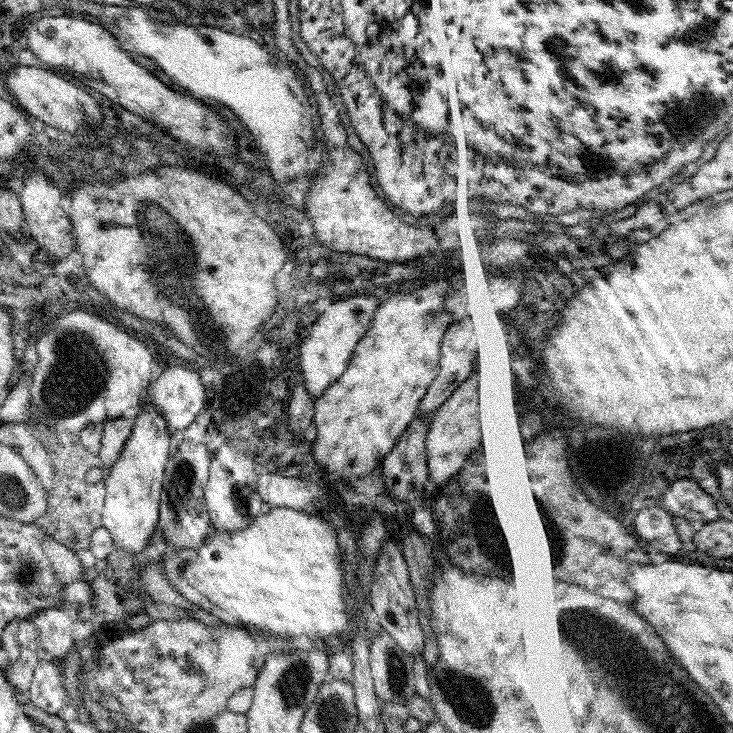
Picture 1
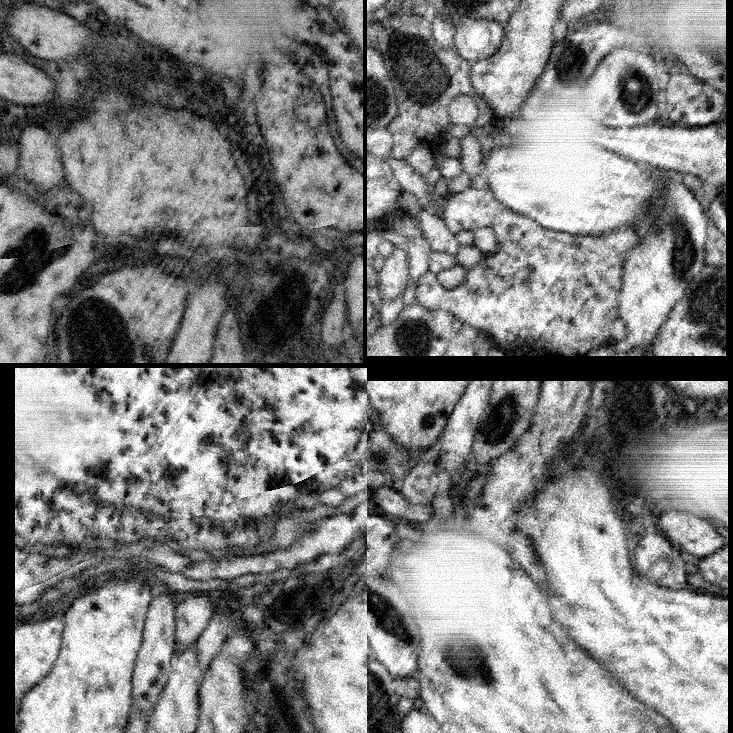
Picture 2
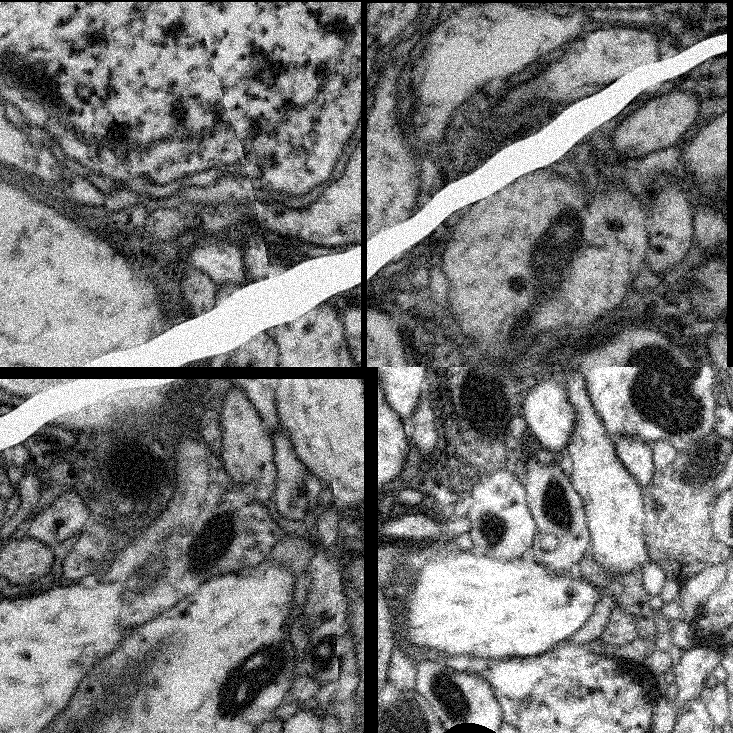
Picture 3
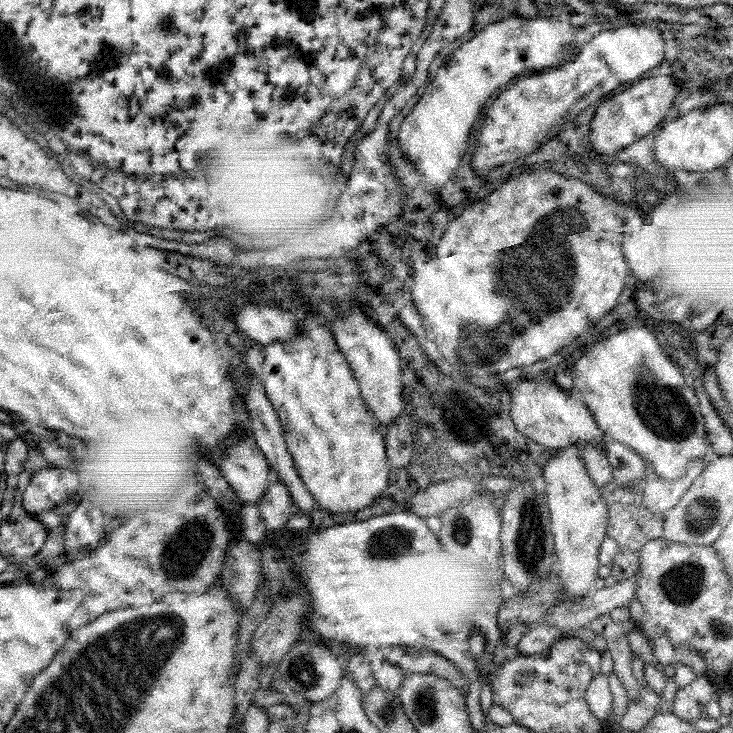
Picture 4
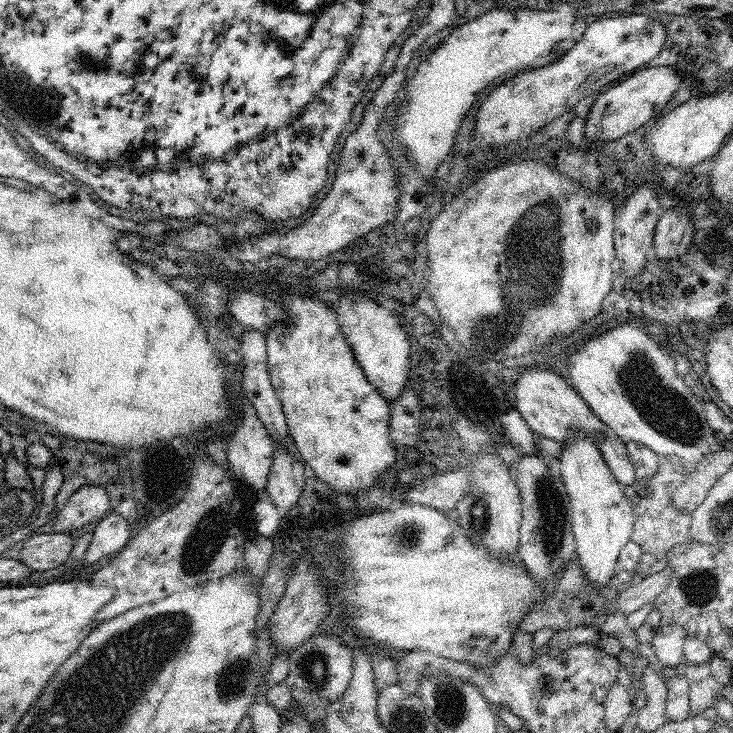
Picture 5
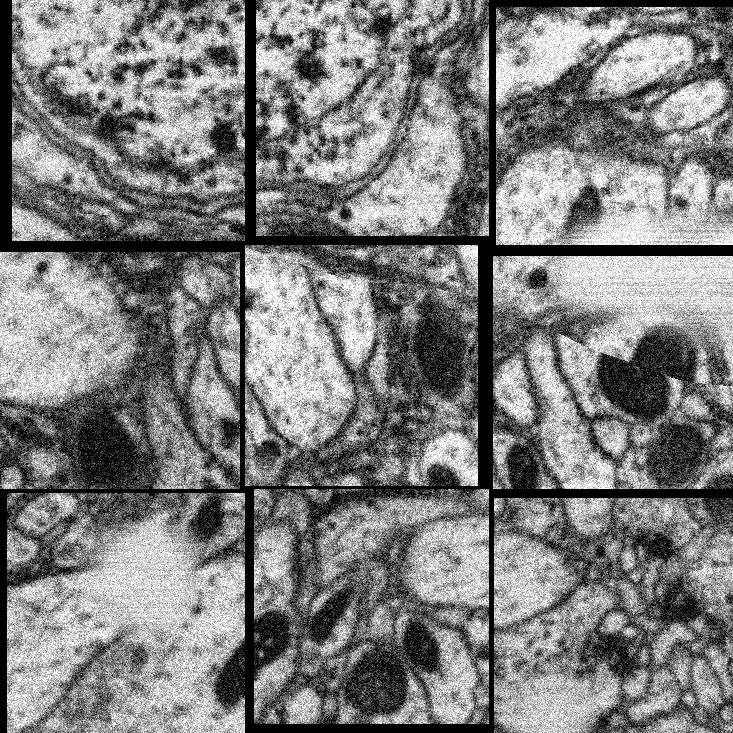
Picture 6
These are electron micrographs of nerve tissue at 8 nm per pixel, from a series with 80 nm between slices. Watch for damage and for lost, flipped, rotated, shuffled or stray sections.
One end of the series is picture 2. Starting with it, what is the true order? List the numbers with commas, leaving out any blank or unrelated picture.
2, 6, 3, 1, 5, 4

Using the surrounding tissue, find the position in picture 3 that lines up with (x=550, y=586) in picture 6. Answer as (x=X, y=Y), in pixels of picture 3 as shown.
(x=580, y=610)

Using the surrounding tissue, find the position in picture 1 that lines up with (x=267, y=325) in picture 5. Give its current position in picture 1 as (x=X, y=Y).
(x=443, y=325)

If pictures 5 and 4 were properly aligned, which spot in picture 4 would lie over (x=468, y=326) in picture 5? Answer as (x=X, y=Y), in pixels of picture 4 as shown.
(x=460, y=335)

